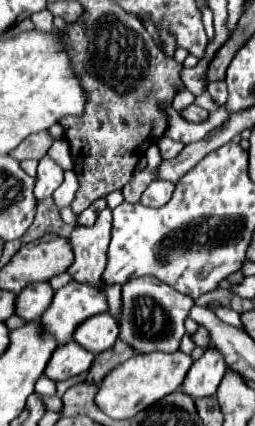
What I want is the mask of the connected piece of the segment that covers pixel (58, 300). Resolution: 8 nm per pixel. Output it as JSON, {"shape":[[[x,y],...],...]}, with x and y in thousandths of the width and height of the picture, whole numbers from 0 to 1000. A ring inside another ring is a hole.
{"shape":[[[278,657],[263,671],[216,685],[200,718],[153,751],[184,784],[208,784],[231,808],[255,808],[278,798],[278,784],[302,761],[412,728],[420,704],[396,681]]]}

